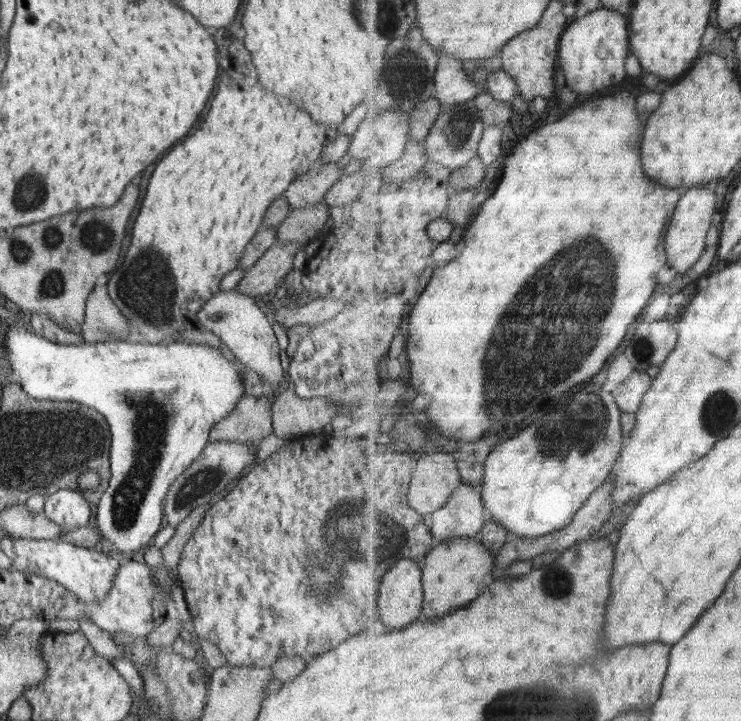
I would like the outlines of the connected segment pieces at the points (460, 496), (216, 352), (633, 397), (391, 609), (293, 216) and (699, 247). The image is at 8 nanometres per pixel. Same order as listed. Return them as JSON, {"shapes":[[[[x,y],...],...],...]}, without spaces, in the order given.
{"shapes":[[[[463,482],[447,506],[433,512],[432,530],[441,541],[455,536],[478,536],[493,517],[481,486]]],[[[12,330],[6,332],[6,360],[10,363],[12,371],[20,378],[21,388],[24,388],[26,394],[36,398],[36,400],[60,400],[60,402],[80,403],[86,407],[93,408],[102,418],[108,420],[110,424],[110,432],[112,432],[112,448],[110,448],[110,472],[112,477],[108,484],[108,488],[102,493],[98,508],[96,508],[96,526],[102,542],[106,545],[105,550],[111,550],[121,562],[132,561],[138,559],[147,548],[152,545],[153,538],[161,529],[163,500],[170,485],[177,479],[177,476],[184,473],[193,462],[200,456],[204,447],[210,442],[209,436],[212,427],[222,420],[234,407],[236,401],[244,396],[245,387],[243,376],[240,375],[233,356],[225,348],[225,351],[208,347],[208,345],[187,344],[184,342],[174,341],[172,343],[149,344],[141,340],[129,341],[112,341],[110,343],[80,343],[76,344],[56,344],[50,342],[46,338],[36,334],[33,330]]],[[[637,370],[632,378],[614,391],[620,406],[628,412],[640,412],[646,395],[652,391],[654,380],[654,376],[647,371]]],[[[404,557],[393,569],[388,571],[381,584],[381,613],[383,628],[398,630],[416,623],[425,617],[425,604],[427,603],[427,590],[425,587],[425,572],[423,562],[417,559]]],[[[322,202],[304,208],[294,208],[276,229],[277,242],[310,242],[321,236],[330,211]]],[[[701,184],[686,190],[679,202],[675,219],[667,236],[667,251],[670,256],[669,264],[678,272],[686,274],[703,259],[708,250],[708,234],[712,230],[714,214],[718,212],[718,196],[712,192],[712,184]]]]}

